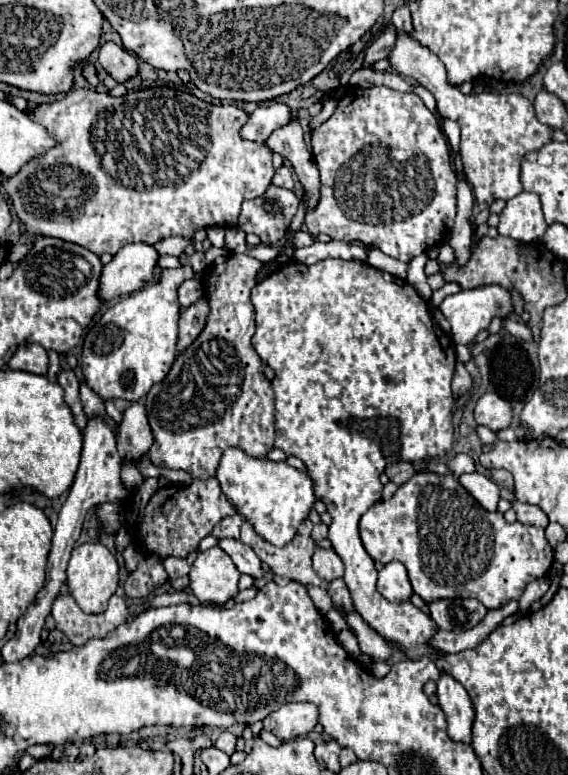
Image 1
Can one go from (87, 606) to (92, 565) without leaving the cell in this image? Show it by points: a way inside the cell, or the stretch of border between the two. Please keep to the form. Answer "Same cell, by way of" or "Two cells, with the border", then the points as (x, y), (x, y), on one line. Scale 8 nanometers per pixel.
Same cell, by way of (93, 607)

